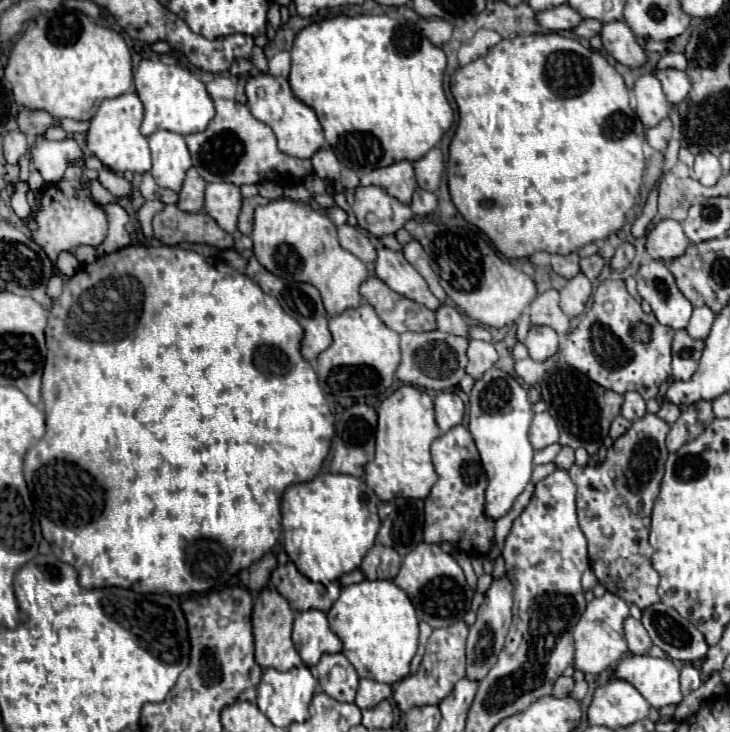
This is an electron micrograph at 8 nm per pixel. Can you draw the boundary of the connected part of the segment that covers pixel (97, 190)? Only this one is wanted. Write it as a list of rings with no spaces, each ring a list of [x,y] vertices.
[[[92,180],[90,182],[90,190],[92,190],[92,198],[98,204],[114,204],[114,202],[118,202],[118,198],[114,194],[110,194],[106,188],[102,188],[98,180]]]

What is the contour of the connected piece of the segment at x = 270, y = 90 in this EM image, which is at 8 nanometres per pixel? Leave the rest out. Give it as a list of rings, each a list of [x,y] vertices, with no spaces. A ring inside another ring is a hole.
[[[258,74],[256,78],[250,76],[246,82],[246,98],[248,98],[248,108],[252,116],[272,128],[272,132],[278,138],[278,148],[282,152],[298,158],[312,158],[312,154],[324,146],[326,140],[314,110],[302,104],[292,94],[286,78],[272,76],[272,74]]]

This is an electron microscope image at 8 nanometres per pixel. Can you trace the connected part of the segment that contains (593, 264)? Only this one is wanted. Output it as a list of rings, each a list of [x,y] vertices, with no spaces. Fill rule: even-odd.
[[[594,254],[594,256],[588,256],[588,258],[582,258],[582,260],[580,260],[582,272],[584,272],[592,282],[598,278],[602,266],[604,266],[604,258],[602,258],[600,254]]]

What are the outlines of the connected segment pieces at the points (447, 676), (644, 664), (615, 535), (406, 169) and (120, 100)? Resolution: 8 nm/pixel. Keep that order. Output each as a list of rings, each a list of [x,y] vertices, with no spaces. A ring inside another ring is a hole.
[[[456,622],[446,628],[436,628],[426,644],[426,652],[422,656],[420,668],[416,674],[406,676],[394,686],[394,702],[396,706],[406,712],[414,706],[426,706],[426,704],[440,704],[454,688],[454,684],[464,678],[464,668],[466,668],[466,636],[468,636],[468,626],[466,622]]]
[[[630,654],[624,660],[620,660],[612,678],[620,678],[636,686],[636,690],[654,708],[682,702],[678,680],[680,672],[672,660]]]
[[[646,414],[644,418],[632,422],[626,434],[614,440],[612,448],[608,448],[606,458],[596,466],[578,468],[576,464],[568,470],[572,482],[576,484],[576,506],[578,506],[578,522],[582,532],[588,538],[588,554],[592,562],[592,570],[598,582],[612,594],[624,598],[628,604],[636,604],[640,610],[656,604],[658,598],[658,574],[652,568],[652,546],[648,544],[650,532],[650,514],[652,504],[660,492],[660,480],[664,474],[664,464],[668,458],[668,450],[664,438],[670,426],[660,420],[656,414]]]
[[[402,160],[402,162],[396,162],[392,166],[368,170],[360,178],[360,184],[362,186],[370,186],[370,184],[382,186],[390,196],[398,198],[404,204],[410,204],[412,194],[416,190],[416,178],[414,178],[412,162]]]
[[[126,92],[116,98],[104,100],[100,104],[96,116],[92,118],[90,130],[86,136],[86,142],[88,142],[88,148],[92,150],[92,154],[96,154],[100,158],[100,162],[110,166],[114,172],[126,172],[126,170],[138,172],[138,174],[148,172],[152,166],[152,160],[150,160],[148,140],[140,132],[142,116],[144,116],[144,106],[136,92]]]

